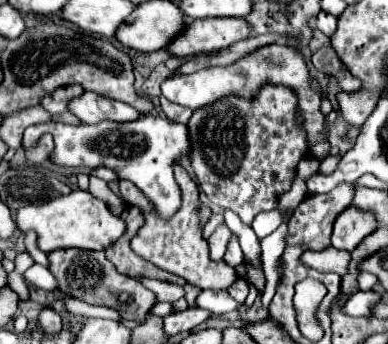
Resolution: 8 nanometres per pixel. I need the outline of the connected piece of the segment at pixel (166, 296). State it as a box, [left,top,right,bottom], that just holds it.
[140,278,184,302]

